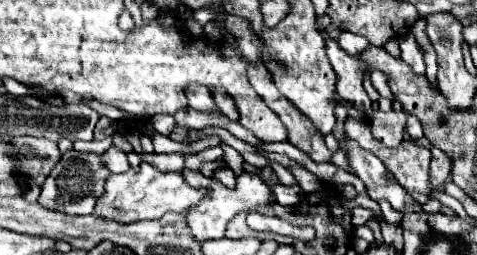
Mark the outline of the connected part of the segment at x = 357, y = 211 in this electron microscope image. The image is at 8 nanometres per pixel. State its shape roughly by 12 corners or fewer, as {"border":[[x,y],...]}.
{"border":[[352,209],[352,223],[364,225],[368,219],[380,219],[368,209]]}

